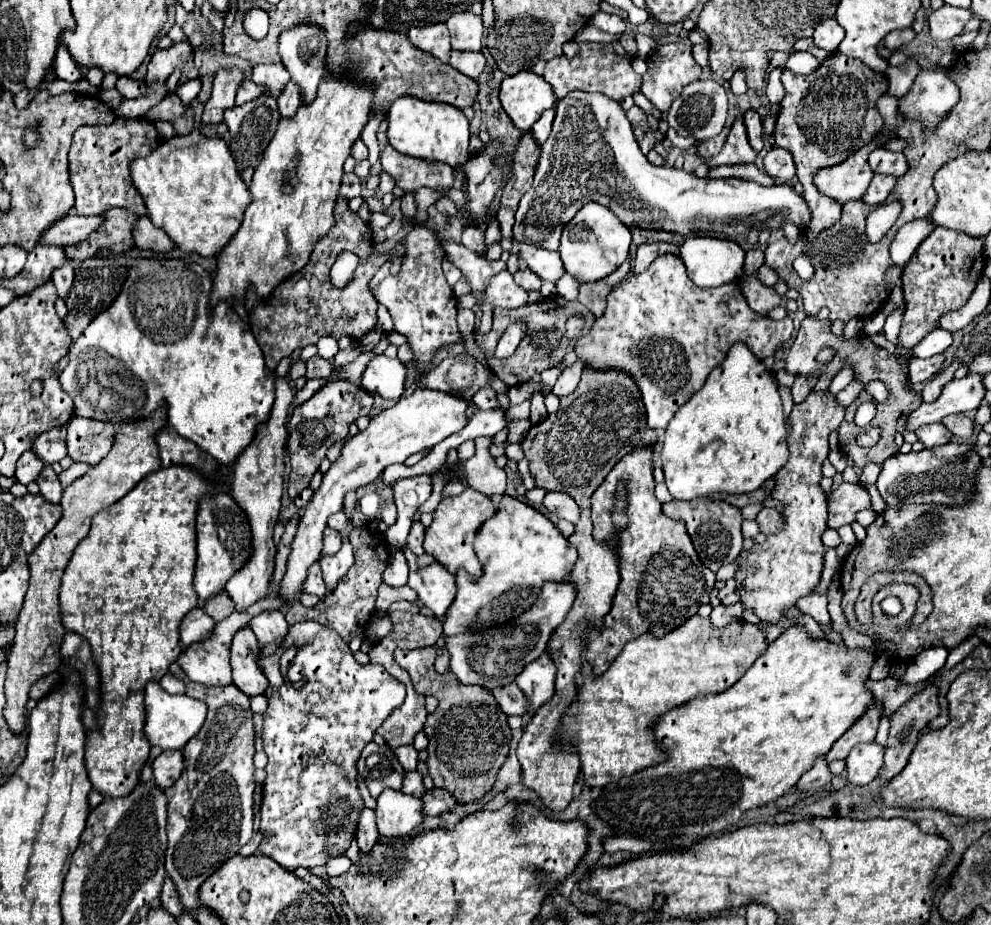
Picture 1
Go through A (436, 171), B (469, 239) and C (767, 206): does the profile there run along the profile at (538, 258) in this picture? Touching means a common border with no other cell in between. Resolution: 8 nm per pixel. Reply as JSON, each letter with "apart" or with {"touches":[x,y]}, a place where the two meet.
{"A":"apart","B":"apart","C":{"touches":[538,246]}}

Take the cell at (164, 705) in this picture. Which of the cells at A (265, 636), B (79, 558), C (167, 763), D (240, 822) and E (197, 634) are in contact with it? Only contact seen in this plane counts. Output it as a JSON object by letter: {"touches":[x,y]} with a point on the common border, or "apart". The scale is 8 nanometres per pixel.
{"A":"apart","B":{"touches":[145,711]},"C":{"touches":[173,749]},"D":{"touches":[204,720]},"E":"apart"}

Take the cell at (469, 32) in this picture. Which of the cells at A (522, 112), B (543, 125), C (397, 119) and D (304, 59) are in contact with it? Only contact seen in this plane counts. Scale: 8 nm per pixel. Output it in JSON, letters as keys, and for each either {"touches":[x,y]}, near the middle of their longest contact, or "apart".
{"A":"apart","B":"apart","C":"apart","D":"apart"}

